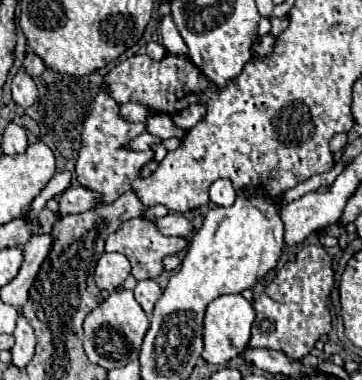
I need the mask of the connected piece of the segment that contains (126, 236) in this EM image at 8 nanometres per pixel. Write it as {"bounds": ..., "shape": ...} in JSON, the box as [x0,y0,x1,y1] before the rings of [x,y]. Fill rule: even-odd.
{"bounds":[105,218,187,280],"shape":[[[133,218],[133,220],[123,222],[121,228],[107,238],[105,252],[121,252],[121,254],[125,254],[131,260],[131,266],[133,266],[131,274],[137,280],[147,280],[147,278],[155,278],[155,276],[159,276],[163,272],[163,264],[161,264],[163,256],[177,254],[185,246],[187,246],[187,242],[183,238],[163,236],[163,234],[157,232],[157,228],[149,220],[145,220],[145,218]]]}

